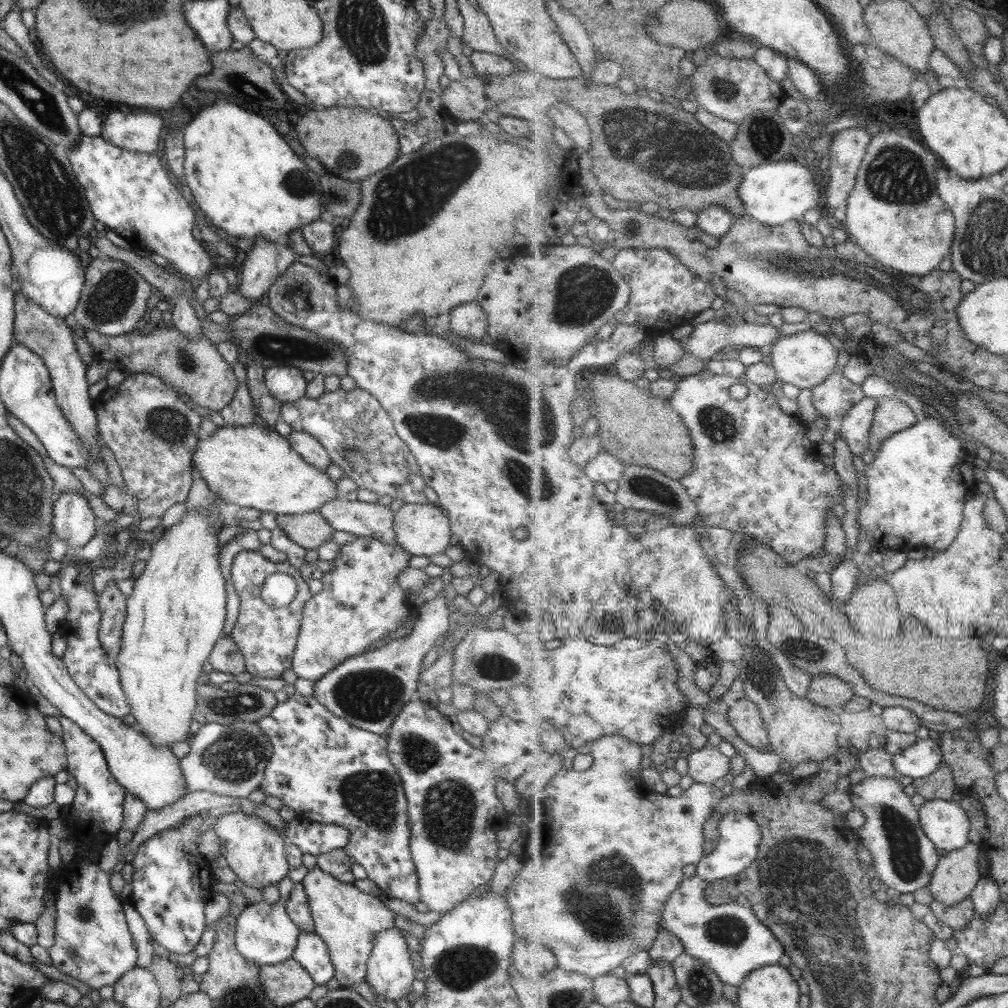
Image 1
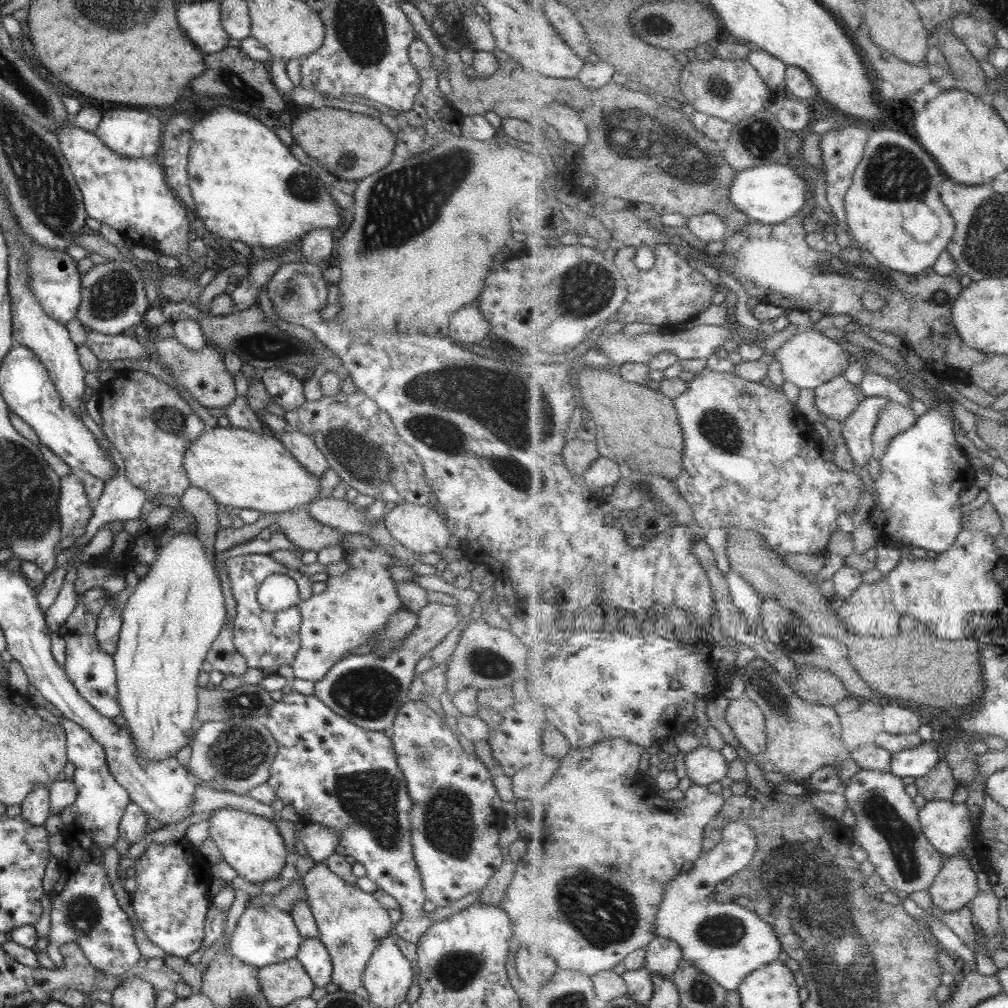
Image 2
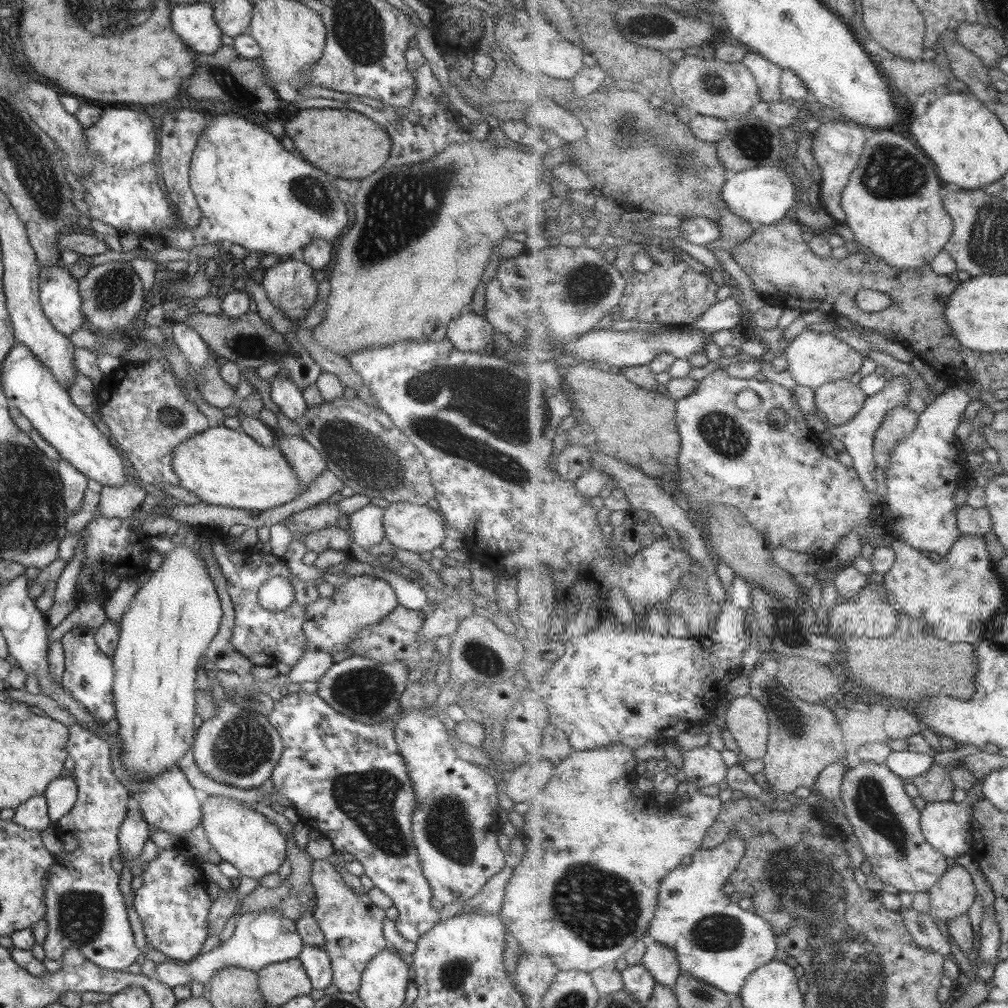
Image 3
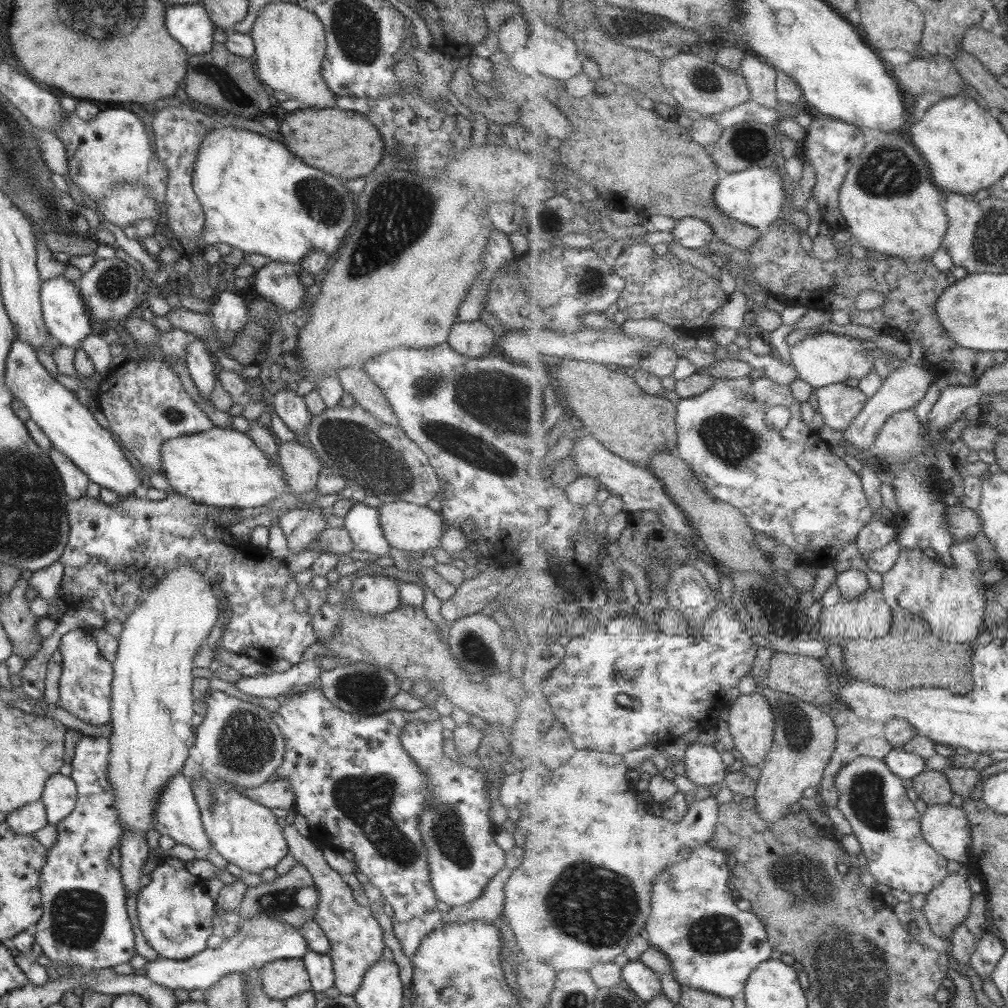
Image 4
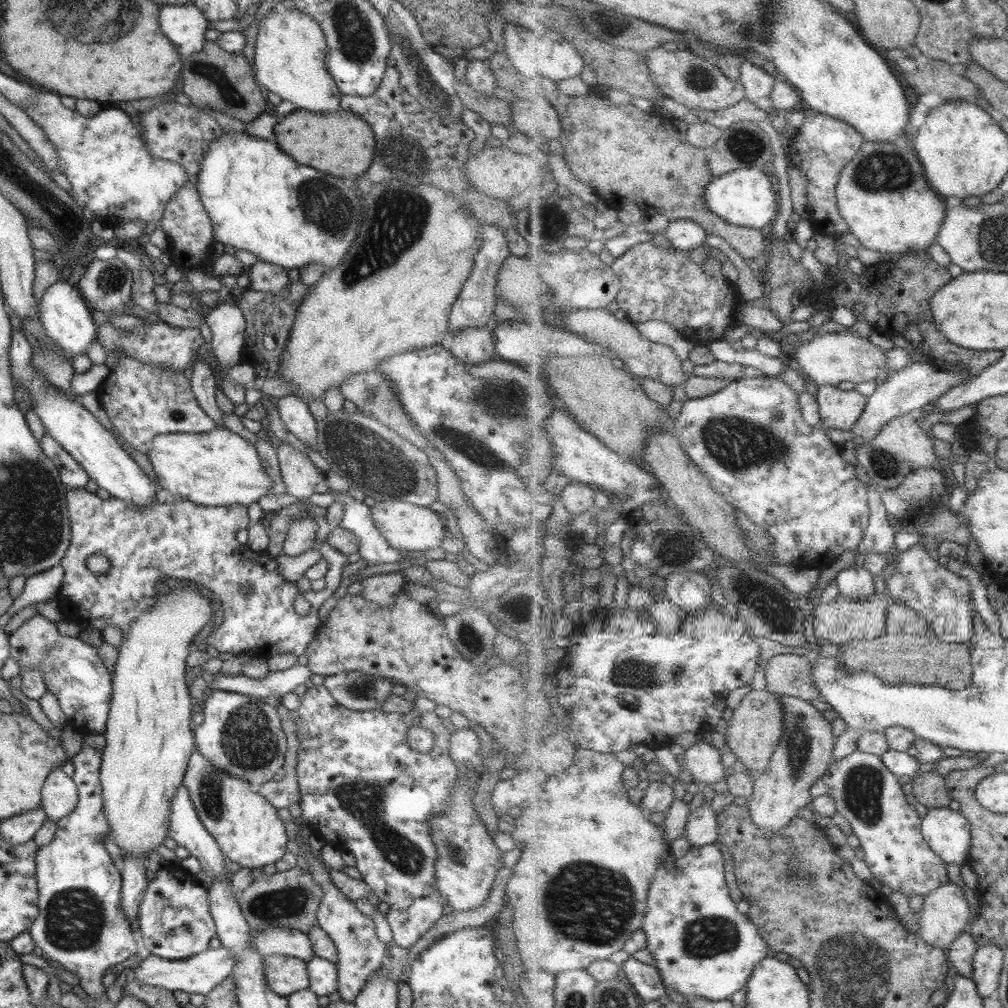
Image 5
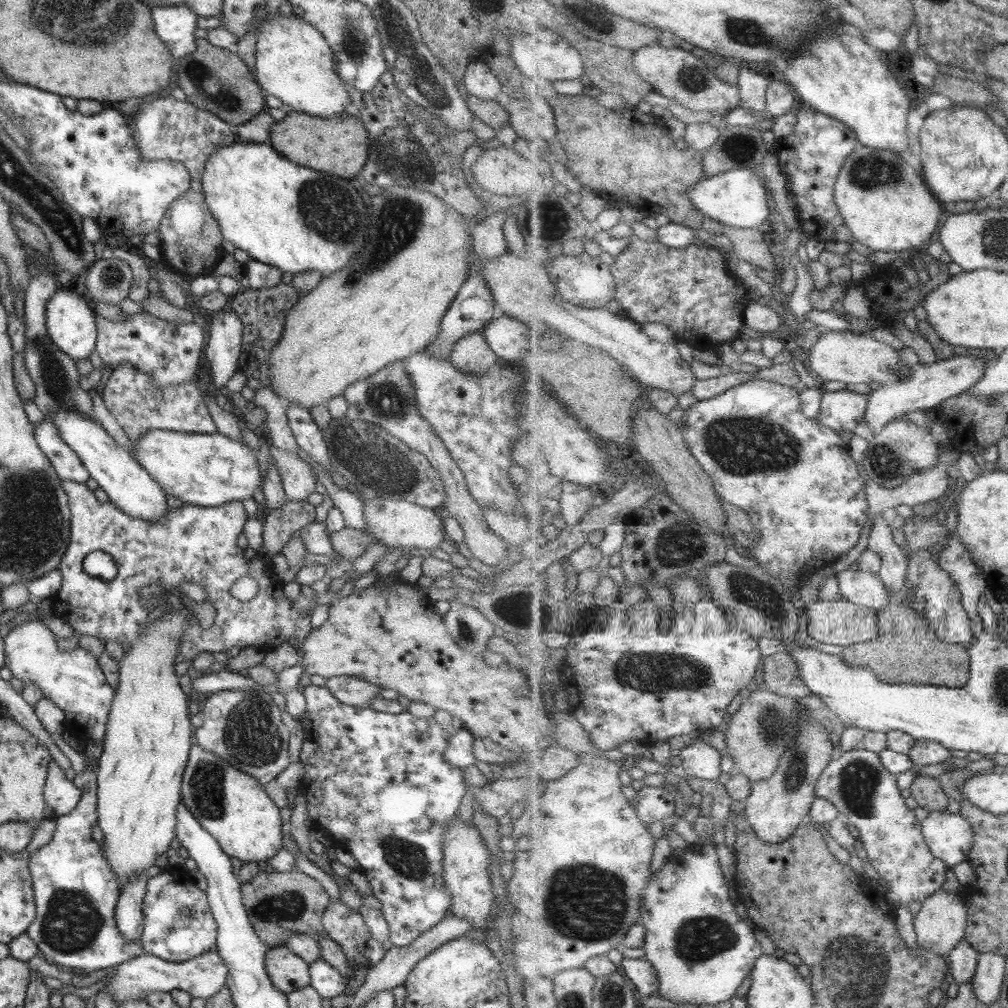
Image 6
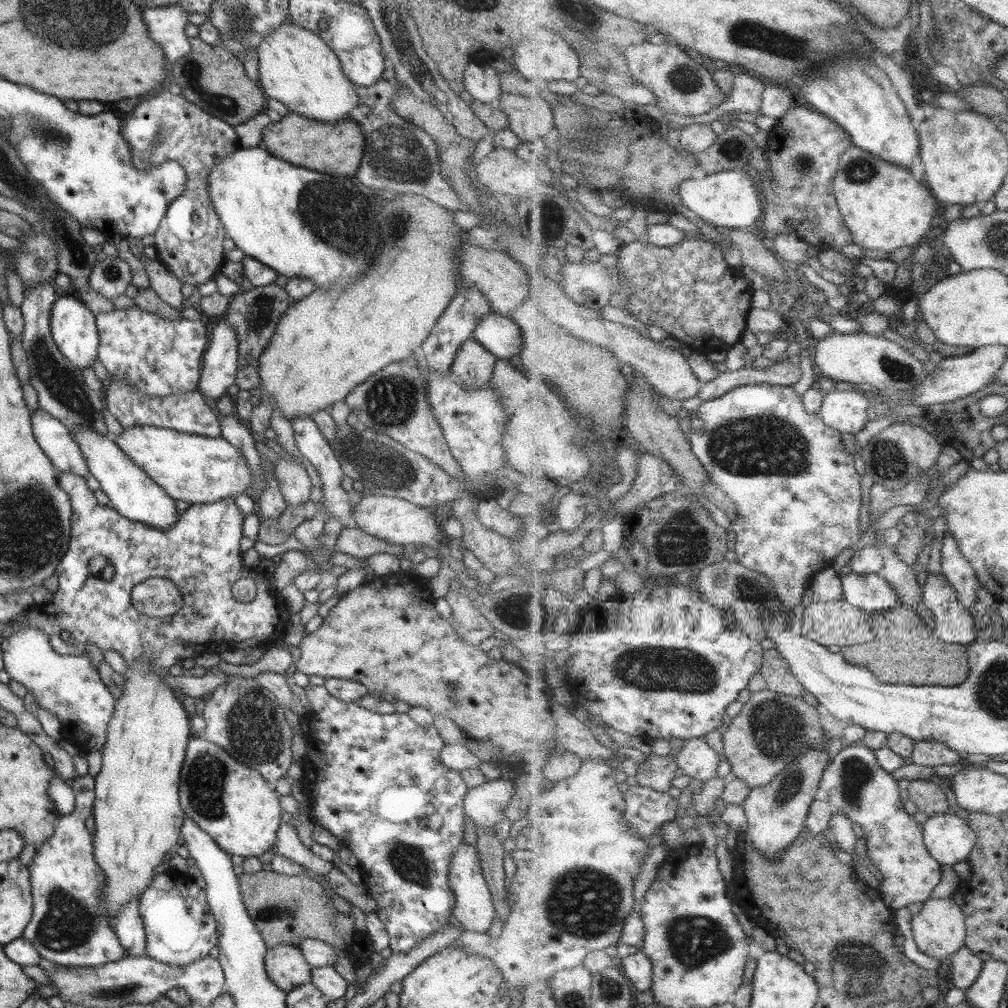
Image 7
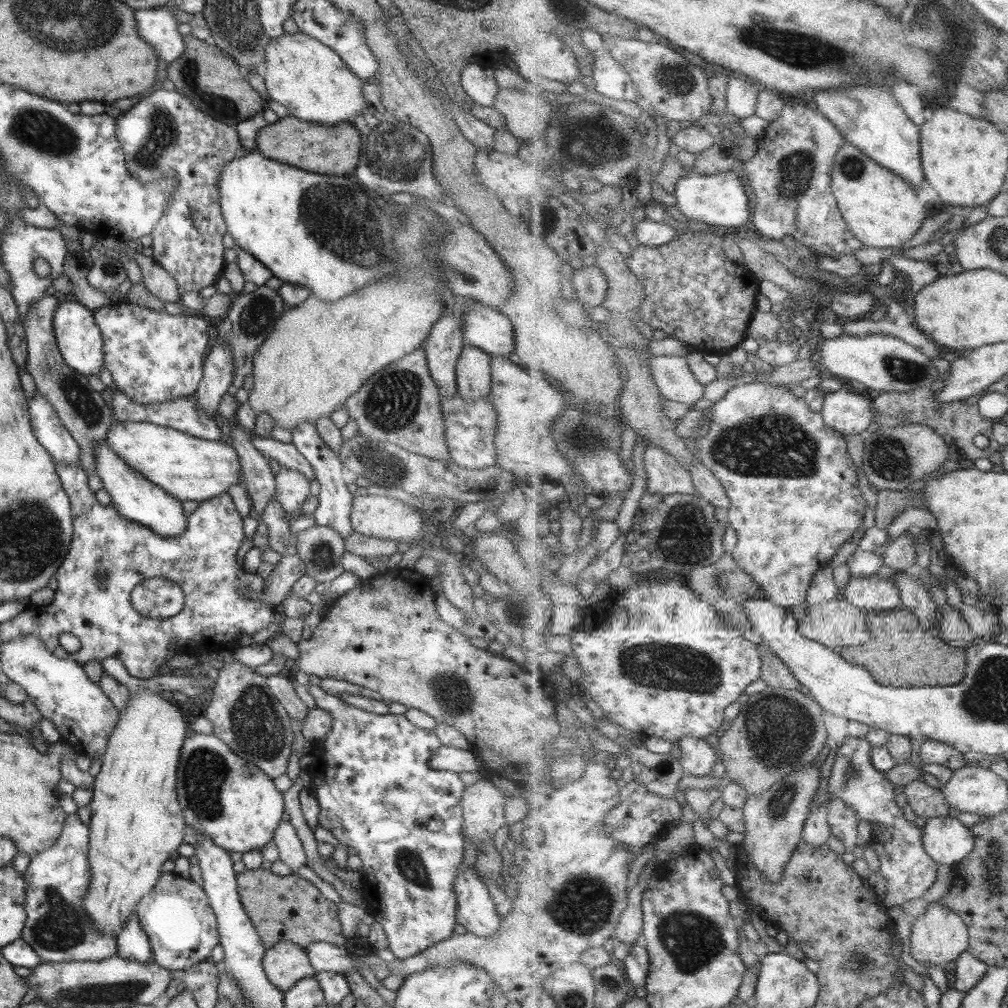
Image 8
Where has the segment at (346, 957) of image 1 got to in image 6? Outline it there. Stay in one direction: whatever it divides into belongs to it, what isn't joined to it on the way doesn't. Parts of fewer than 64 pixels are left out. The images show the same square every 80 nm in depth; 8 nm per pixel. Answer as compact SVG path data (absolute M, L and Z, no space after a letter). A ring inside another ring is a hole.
M330 901L320 921L328 938L337 943L347 957L350 971L344 976L346 982L355 970L368 970L384 955L381 943L372 942L361 915L342 902Z

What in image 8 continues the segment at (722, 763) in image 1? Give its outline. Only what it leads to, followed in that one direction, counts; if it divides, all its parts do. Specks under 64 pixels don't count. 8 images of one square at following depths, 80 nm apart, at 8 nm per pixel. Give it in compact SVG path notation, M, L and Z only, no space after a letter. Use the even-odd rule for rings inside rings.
M693 736L681 739L678 745L682 752L680 762L688 775L712 776L715 764L721 761L713 746Z

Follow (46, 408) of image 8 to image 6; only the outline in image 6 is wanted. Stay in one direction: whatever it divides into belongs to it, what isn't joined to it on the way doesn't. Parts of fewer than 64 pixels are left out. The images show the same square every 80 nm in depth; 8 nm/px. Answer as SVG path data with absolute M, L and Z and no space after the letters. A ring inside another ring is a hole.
M47 418L34 424L34 439L61 481L84 483L89 474L76 454L58 436L58 428Z

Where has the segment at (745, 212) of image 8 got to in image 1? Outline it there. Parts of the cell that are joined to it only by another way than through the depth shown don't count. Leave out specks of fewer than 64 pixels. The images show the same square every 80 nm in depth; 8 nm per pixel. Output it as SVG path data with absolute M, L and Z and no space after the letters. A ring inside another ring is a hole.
M779 160L748 168L738 190L748 214L771 226L801 221L805 212L815 208L821 200L821 180L817 180L812 165L801 165L798 160Z

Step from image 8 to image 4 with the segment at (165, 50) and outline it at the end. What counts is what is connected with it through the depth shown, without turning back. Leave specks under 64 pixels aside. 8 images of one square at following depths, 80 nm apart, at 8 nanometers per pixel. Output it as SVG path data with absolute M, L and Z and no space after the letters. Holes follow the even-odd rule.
M198 3L170 5L165 10L167 34L185 48L187 55L203 54L213 45L215 28L205 9Z

